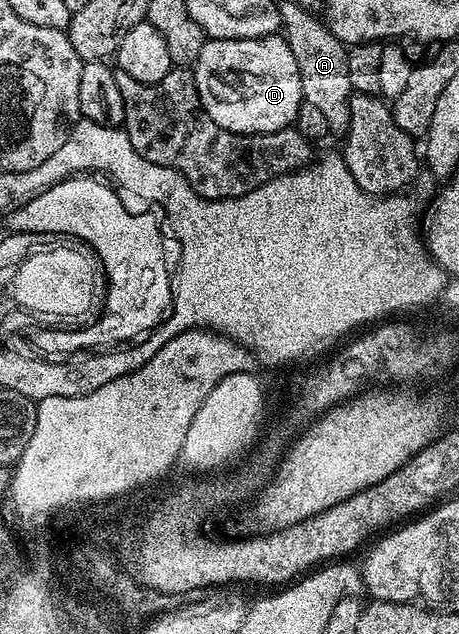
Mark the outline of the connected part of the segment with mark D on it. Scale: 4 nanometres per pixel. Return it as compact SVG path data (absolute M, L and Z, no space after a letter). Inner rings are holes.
M274 34L272 36L262 36L260 40L214 40L212 38L204 41L206 44L200 45L199 51L196 53L197 68L195 67L195 75L197 77L197 93L201 99L201 107L204 112L210 116L215 123L223 126L232 132L244 132L252 134L255 132L274 132L280 128L290 127L297 119L297 112L303 103L301 95L301 83L299 82L299 66L295 62L295 54L291 54L291 46L284 38L284 35Z

